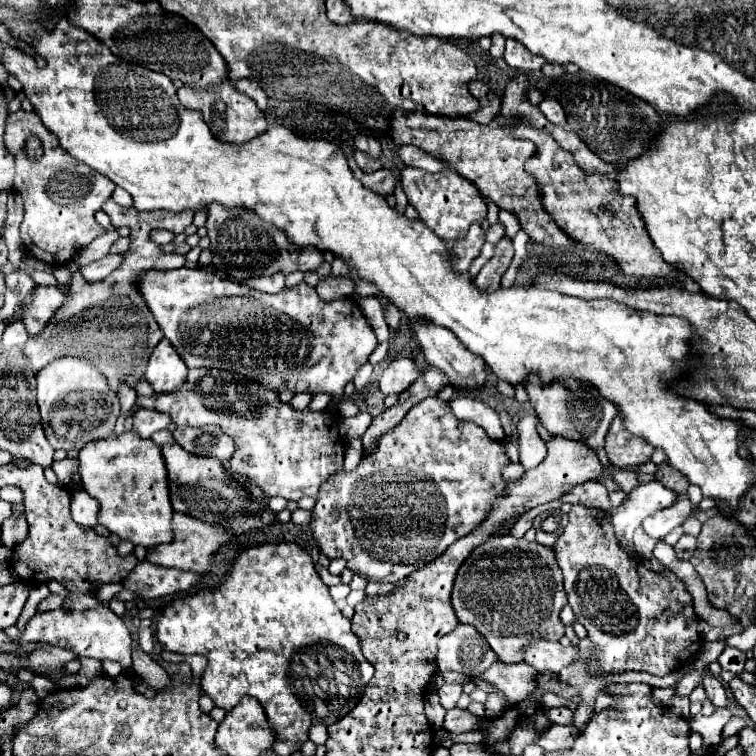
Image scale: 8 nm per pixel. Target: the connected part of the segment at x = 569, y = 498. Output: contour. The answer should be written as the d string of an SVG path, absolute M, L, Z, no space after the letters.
M588 481L584 485L578 485L576 489L572 489L570 493L562 496L556 501L548 502L528 511L528 530L534 523L541 511L550 511L560 508L563 503L580 503L584 507L596 507L602 511L610 511L610 501L608 501L608 489L600 483L600 481Z

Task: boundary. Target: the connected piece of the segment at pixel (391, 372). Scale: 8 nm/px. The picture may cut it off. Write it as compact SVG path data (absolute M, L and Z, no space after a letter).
M396 359L392 361L382 377L380 377L380 391L384 395L392 395L392 393L402 393L406 391L416 379L420 377L420 369L416 367L416 363L412 359Z

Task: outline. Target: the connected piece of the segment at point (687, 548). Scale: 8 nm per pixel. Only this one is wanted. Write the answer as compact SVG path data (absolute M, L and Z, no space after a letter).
M682 535L674 549L676 549L676 553L678 553L678 559L690 559L692 553L694 553L694 549L696 549L696 537L692 537L692 535Z

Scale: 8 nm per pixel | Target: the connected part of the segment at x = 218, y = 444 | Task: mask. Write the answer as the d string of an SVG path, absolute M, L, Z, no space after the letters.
M214 425L176 427L174 439L184 451L198 457L218 457L220 461L228 463L234 453L234 441Z

